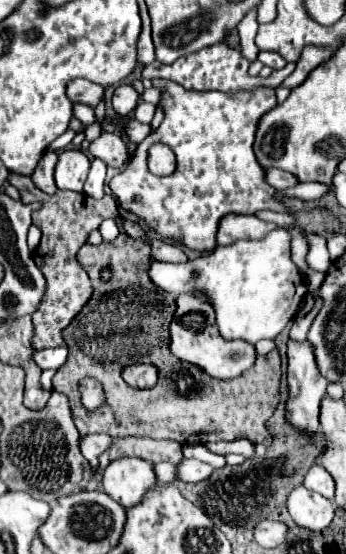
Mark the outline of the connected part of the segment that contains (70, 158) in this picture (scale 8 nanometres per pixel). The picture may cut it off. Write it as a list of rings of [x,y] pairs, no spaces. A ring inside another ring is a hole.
[[[64,149],[64,151],[60,151],[56,171],[54,171],[58,189],[82,191],[88,169],[90,169],[90,159],[80,149]]]

